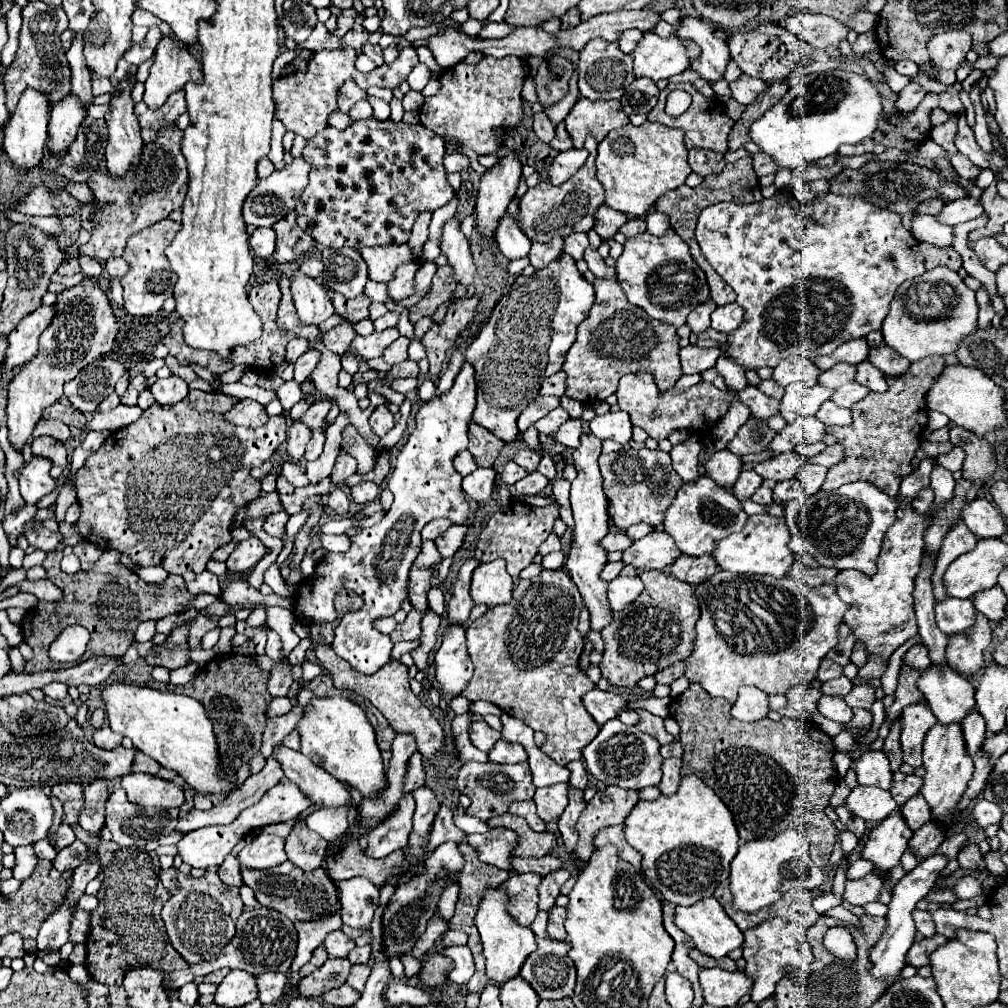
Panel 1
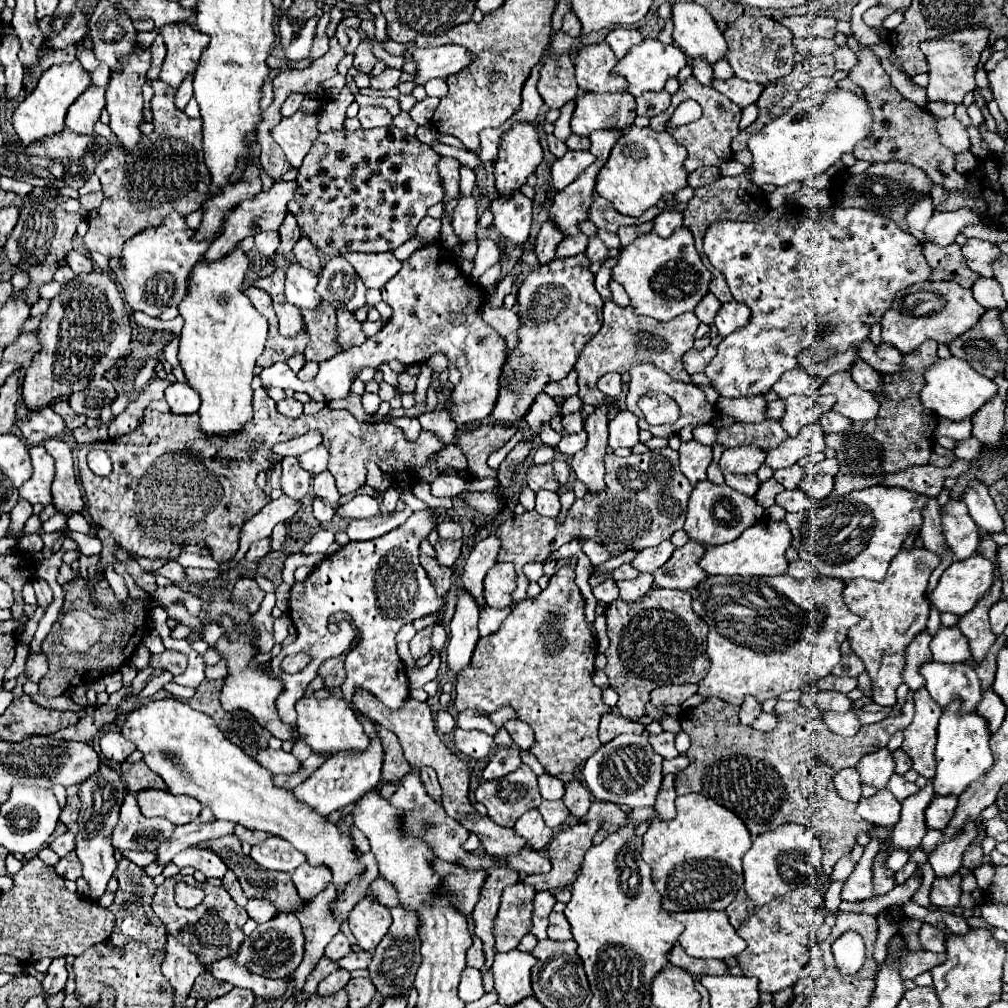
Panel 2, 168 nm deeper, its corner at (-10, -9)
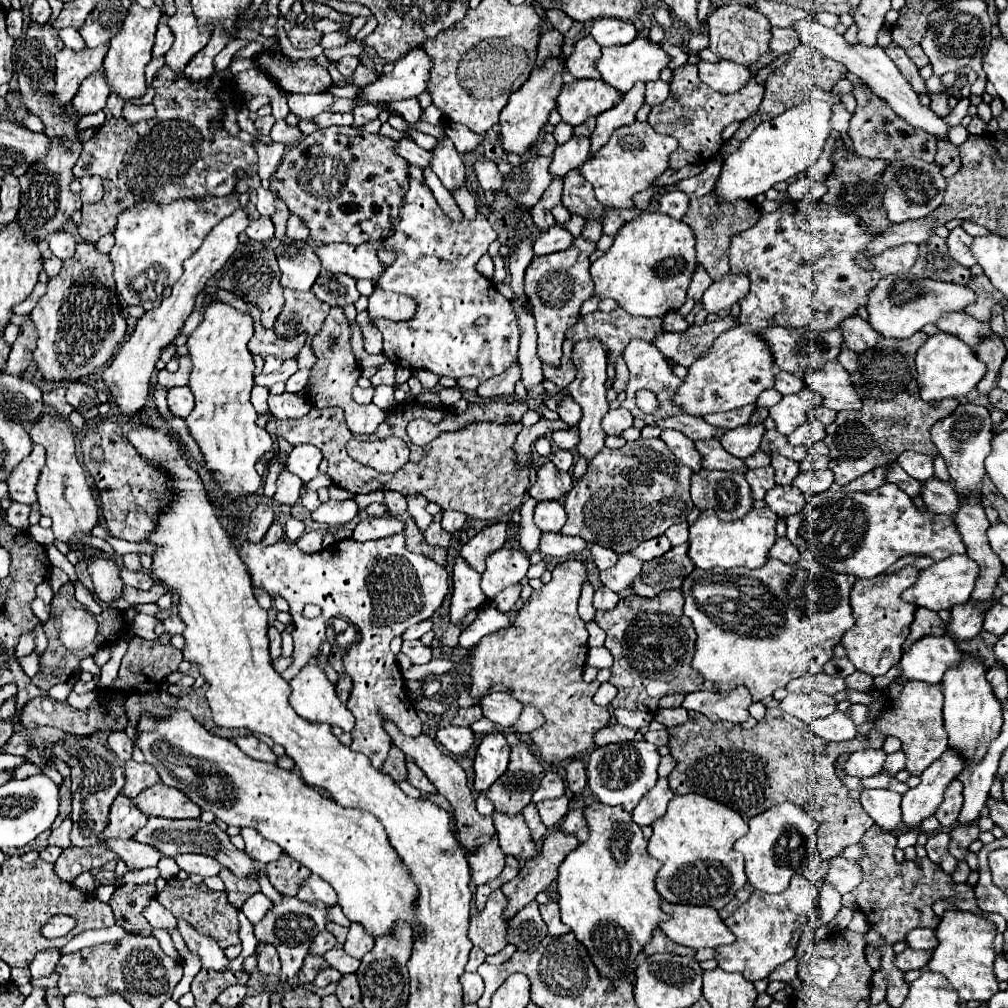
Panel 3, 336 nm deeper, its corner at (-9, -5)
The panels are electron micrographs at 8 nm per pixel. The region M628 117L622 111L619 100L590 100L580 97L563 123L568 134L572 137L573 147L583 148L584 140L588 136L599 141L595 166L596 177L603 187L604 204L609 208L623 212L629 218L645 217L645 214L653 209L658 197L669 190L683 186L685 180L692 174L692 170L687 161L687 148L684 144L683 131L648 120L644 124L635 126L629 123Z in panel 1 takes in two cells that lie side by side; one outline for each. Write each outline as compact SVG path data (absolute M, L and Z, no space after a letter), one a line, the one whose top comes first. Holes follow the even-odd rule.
M578 98L563 121L572 137L573 147L583 148L586 137L602 141L610 130L629 123L629 116L622 111L619 100L590 100Z
M646 120L635 126L628 123L610 130L597 146L596 177L603 187L606 206L631 217L645 217L658 197L685 184L692 174L687 161L683 131Z

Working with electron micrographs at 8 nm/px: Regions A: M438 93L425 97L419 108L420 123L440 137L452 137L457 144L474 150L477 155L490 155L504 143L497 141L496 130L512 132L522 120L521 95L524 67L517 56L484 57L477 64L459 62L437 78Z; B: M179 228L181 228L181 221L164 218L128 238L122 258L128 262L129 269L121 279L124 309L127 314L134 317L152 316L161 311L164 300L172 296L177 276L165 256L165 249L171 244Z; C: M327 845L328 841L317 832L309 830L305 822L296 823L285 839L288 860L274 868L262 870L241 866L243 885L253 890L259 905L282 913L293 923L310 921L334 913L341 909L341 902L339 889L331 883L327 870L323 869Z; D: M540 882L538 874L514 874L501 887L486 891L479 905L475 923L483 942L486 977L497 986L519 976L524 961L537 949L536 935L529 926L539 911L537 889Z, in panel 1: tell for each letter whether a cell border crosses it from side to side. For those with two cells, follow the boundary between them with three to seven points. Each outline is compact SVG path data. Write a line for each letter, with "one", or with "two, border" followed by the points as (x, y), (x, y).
A: one
B: one
C: two, border (288, 860), (304, 871), (311, 871), (317, 867), (322, 867)
D: two, border (502, 886), (506, 893), (506, 912), (517, 923), (528, 927)

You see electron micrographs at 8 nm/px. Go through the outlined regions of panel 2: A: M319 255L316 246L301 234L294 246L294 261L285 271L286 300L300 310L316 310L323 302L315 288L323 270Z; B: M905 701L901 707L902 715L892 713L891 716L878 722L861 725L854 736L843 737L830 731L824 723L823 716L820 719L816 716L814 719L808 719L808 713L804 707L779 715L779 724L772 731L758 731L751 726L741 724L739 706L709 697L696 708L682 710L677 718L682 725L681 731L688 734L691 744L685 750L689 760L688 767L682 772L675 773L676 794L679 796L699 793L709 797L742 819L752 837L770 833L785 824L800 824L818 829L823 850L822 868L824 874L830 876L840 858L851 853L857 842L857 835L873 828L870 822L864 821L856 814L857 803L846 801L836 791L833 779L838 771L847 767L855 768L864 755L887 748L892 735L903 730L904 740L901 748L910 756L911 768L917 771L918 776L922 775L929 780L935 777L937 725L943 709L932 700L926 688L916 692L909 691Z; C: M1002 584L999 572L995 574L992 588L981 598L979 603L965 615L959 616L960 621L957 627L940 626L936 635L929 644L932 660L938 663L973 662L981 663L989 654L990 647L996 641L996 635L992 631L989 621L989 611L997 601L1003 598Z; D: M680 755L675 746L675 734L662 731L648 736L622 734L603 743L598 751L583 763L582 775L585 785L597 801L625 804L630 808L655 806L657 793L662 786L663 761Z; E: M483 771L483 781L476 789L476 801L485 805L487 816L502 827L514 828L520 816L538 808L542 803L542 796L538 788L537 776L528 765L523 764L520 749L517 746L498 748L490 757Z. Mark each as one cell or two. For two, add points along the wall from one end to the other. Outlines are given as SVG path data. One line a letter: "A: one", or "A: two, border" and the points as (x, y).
A: two, border (294, 261), (308, 268), (318, 278)
B: two, border (914, 692), (912, 696), (914, 705), (913, 716), (910, 722), (902, 729)
C: two, border (957, 625), (967, 640), (970, 661)
D: two, border (649, 736), (649, 744), (664, 760)
E: two, border (522, 765), (499, 778), (483, 780)

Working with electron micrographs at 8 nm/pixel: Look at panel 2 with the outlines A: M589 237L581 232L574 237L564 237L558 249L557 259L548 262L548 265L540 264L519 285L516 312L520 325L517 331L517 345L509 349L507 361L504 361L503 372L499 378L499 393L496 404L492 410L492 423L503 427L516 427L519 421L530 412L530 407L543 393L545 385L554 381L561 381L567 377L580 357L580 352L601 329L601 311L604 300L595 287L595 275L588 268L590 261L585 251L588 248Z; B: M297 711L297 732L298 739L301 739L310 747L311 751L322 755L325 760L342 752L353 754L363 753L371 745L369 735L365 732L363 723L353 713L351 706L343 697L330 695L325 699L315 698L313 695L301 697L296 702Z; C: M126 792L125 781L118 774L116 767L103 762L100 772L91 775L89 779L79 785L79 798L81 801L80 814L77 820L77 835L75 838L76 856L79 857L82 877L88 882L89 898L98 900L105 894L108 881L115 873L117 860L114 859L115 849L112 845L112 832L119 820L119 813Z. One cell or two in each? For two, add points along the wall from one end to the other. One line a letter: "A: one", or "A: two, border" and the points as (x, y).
A: two, border (584, 253), (580, 252), (574, 256), (557, 258)
B: one
C: one

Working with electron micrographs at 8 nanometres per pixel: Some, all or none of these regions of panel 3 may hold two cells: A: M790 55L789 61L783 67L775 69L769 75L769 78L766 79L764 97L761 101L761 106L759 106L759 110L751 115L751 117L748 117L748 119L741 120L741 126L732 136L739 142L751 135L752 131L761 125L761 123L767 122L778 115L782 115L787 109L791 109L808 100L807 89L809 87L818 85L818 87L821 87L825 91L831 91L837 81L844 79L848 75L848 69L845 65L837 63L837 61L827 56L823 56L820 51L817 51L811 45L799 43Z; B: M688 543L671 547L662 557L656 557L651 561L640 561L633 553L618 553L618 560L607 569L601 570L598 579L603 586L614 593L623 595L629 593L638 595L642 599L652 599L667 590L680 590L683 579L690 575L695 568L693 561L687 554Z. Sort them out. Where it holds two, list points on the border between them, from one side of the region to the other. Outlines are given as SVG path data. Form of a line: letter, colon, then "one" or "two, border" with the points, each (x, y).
A: one
B: two, border (644, 562), (638, 574), (630, 582), (630, 590)

